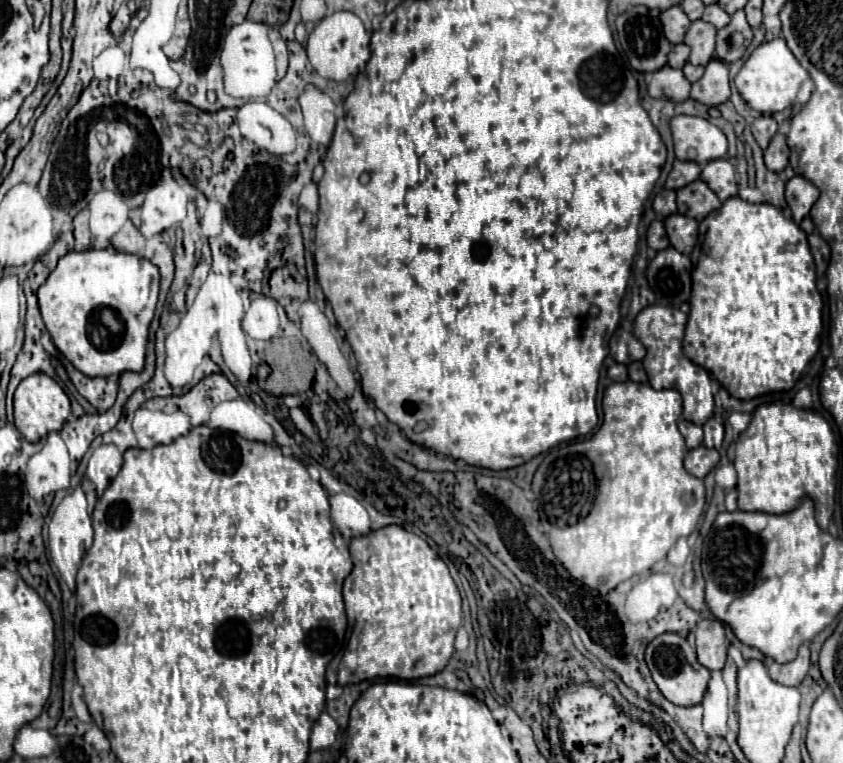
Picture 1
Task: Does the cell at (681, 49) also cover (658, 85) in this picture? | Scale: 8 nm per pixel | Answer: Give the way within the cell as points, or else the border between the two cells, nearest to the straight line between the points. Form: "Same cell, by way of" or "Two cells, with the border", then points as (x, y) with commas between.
Two cells, with the border (667, 65), (669, 65), (671, 68), (682, 69)

